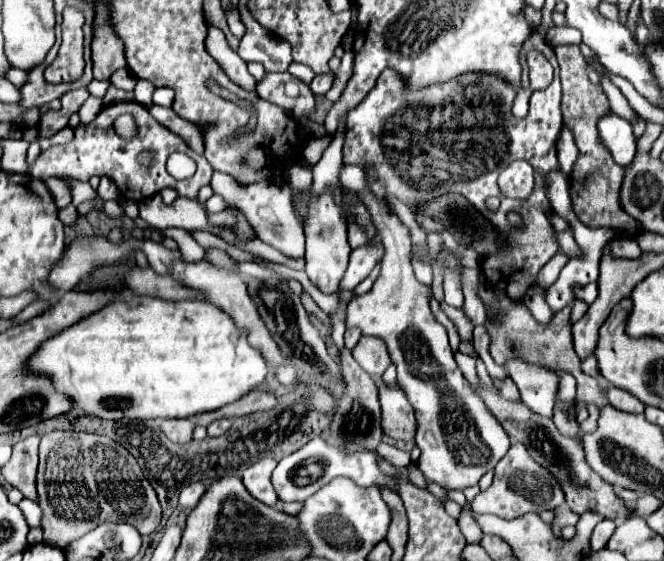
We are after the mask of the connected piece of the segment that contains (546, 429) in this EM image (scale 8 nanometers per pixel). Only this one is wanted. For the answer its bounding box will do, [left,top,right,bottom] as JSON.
[459,339,629,519]

